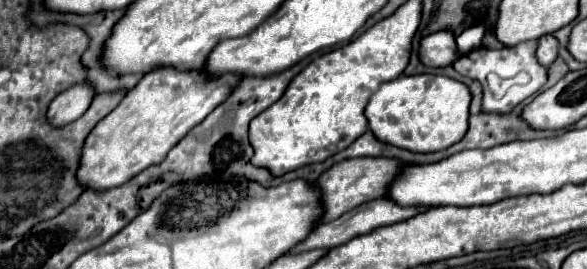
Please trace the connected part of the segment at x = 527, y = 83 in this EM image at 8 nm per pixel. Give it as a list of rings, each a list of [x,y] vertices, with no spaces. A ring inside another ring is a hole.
[[[525,41],[515,47],[503,47],[503,49],[479,47],[479,49],[469,51],[467,55],[461,55],[453,63],[453,67],[459,75],[475,79],[483,85],[483,111],[507,113],[515,105],[519,105],[523,99],[527,99],[529,95],[539,91],[541,85],[547,81],[547,69],[537,63],[535,49],[537,49],[537,41]]]

